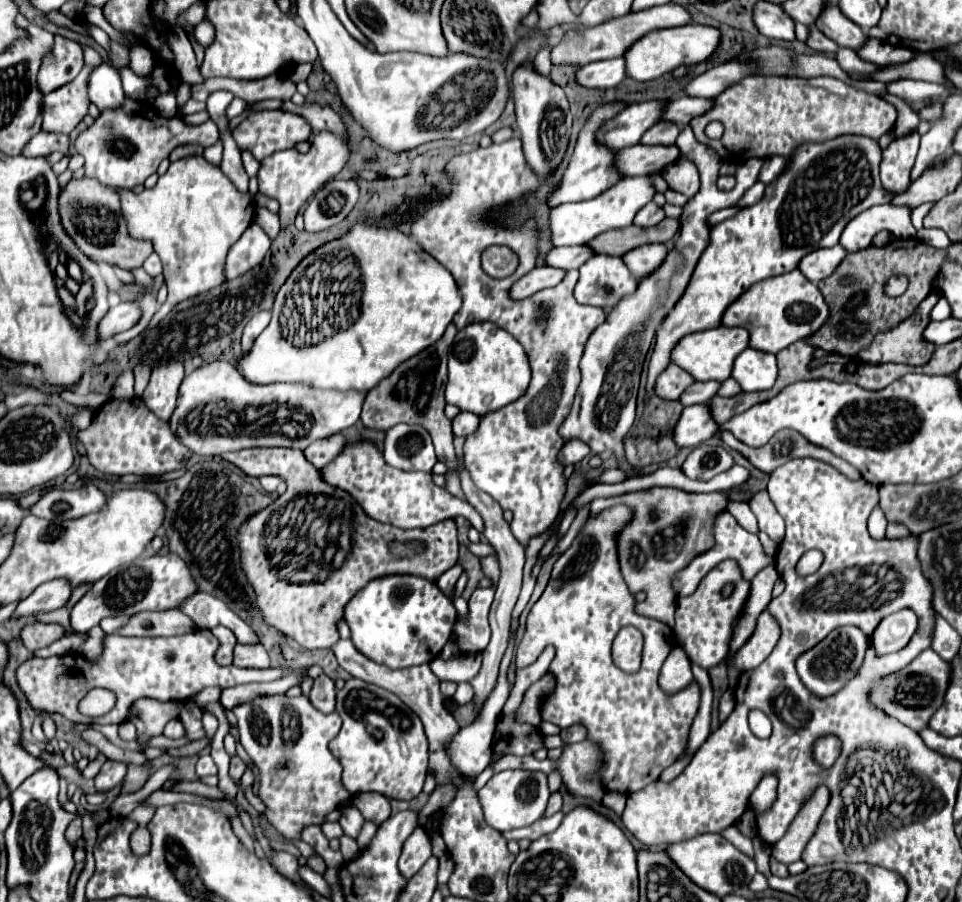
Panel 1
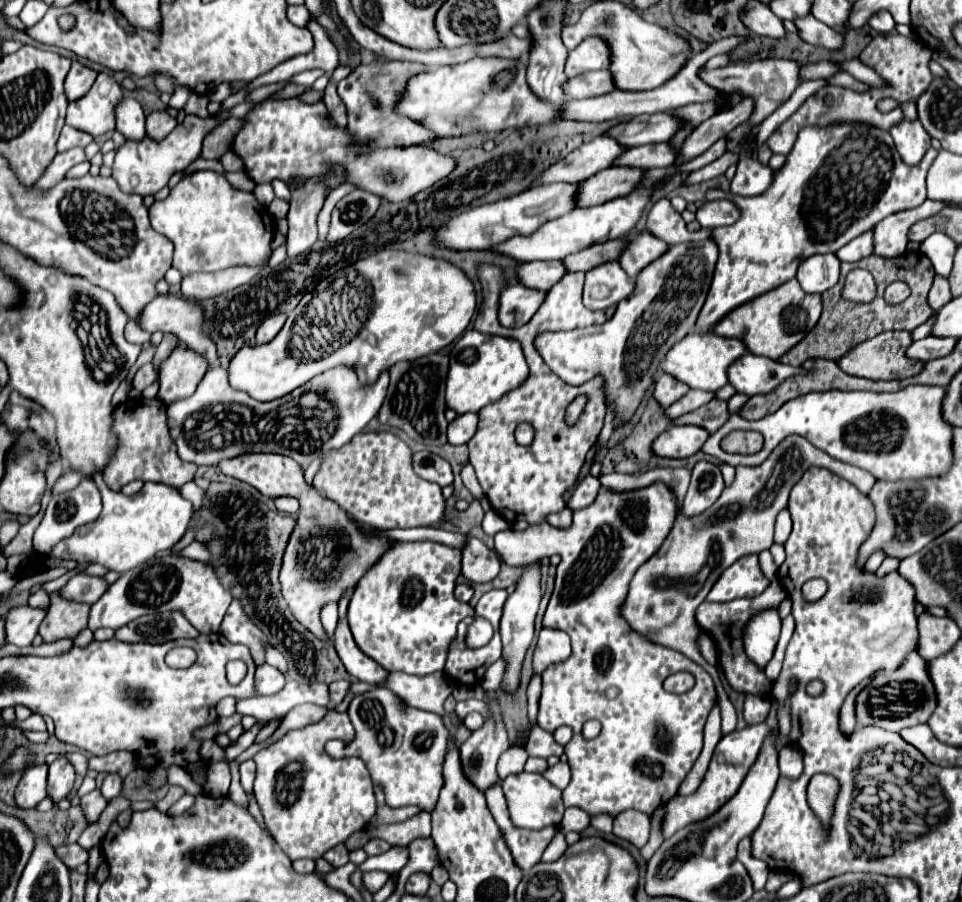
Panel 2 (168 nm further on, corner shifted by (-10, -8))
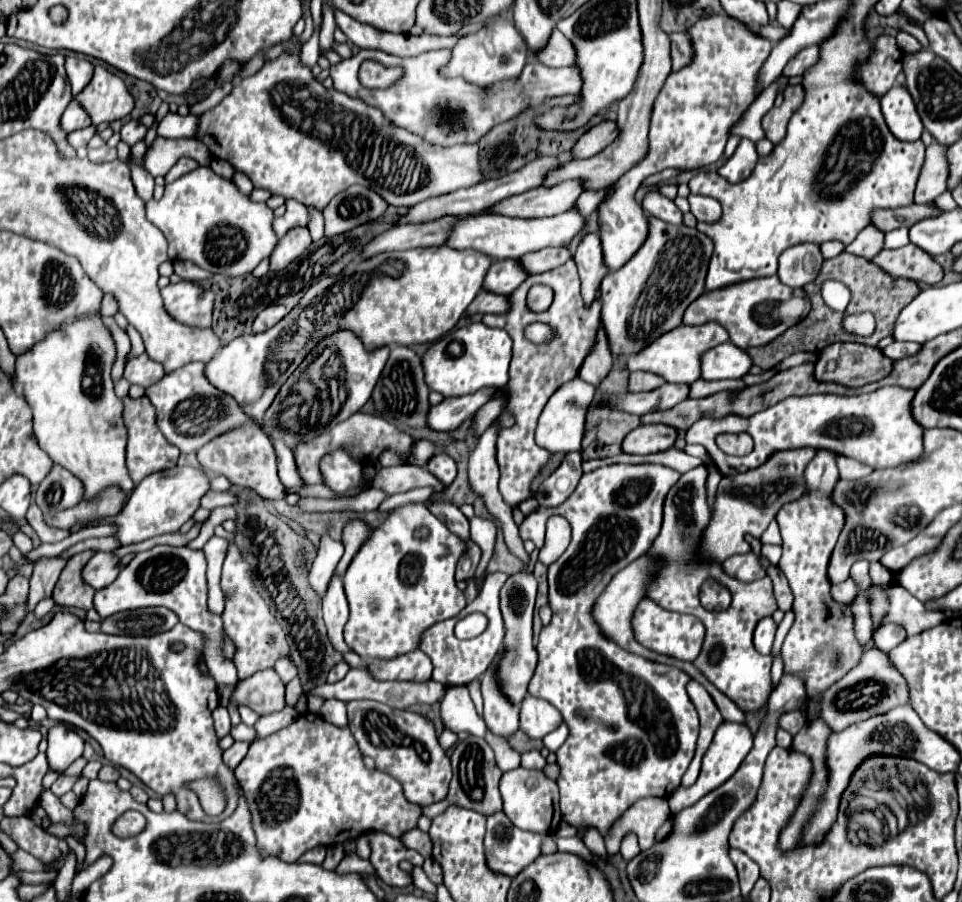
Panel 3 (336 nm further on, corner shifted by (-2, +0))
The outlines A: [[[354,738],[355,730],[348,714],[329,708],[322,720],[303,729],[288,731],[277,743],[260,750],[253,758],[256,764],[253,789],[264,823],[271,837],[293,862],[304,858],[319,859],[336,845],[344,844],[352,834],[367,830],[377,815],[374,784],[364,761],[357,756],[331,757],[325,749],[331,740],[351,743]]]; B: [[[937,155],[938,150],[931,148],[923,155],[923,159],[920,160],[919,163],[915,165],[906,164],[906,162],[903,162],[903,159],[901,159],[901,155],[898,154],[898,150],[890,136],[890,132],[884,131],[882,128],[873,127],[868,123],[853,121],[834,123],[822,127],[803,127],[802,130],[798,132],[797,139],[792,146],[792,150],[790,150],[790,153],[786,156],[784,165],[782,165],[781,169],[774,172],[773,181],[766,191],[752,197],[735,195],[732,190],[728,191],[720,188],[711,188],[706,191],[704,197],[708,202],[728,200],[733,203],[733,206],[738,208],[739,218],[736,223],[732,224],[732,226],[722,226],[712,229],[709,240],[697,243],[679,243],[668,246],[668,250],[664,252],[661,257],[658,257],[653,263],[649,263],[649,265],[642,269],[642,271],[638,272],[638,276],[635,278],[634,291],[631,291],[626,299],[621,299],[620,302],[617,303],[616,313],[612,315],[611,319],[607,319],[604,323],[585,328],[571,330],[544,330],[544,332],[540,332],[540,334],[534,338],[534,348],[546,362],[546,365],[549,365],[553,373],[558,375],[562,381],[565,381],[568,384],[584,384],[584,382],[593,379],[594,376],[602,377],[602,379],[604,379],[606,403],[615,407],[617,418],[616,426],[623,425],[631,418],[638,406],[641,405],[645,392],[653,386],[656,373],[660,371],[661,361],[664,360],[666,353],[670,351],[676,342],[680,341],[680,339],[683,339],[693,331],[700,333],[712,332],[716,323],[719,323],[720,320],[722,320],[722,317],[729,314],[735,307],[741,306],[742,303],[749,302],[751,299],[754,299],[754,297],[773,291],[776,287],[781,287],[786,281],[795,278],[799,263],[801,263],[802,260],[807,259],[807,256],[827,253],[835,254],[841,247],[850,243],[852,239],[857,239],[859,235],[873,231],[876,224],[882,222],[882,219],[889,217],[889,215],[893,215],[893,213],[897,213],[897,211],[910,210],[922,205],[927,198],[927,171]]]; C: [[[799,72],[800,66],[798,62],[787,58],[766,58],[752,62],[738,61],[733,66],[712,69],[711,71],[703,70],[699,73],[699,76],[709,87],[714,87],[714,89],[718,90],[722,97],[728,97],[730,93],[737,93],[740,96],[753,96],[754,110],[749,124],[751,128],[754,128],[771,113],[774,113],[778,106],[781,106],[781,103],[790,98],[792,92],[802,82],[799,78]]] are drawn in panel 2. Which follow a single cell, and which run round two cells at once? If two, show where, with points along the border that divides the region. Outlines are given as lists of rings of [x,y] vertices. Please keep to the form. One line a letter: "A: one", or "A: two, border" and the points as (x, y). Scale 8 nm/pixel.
A: one
B: two, border (709, 240), (712, 240), (717, 246), (718, 256), (705, 301), (696, 319), (695, 330)
C: one

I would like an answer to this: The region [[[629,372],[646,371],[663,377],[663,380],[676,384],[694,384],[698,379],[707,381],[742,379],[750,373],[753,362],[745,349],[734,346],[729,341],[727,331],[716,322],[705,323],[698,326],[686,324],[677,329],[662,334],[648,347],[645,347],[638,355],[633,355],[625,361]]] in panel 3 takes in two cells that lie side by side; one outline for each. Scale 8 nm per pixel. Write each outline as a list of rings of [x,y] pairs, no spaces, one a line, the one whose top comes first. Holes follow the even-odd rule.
[[[716,322],[698,326],[682,324],[677,329],[662,334],[659,339],[655,339],[648,347],[638,352],[638,355],[629,357],[625,363],[629,372],[646,371],[663,377],[666,382],[694,384],[695,381],[701,379],[702,355],[728,341],[727,331]]]
[[[728,341],[702,355],[701,378],[707,381],[742,379],[750,373],[752,366],[752,359],[745,349]]]

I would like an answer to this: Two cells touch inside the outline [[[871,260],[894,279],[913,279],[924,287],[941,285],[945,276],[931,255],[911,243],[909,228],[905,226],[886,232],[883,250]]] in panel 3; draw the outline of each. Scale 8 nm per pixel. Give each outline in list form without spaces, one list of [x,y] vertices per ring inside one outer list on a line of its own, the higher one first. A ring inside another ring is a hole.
[[[902,226],[899,229],[893,229],[892,231],[886,232],[886,236],[883,240],[883,249],[896,250],[910,243],[909,228]]]
[[[913,243],[896,250],[883,249],[871,260],[894,279],[913,279],[924,287],[941,285],[945,276],[941,265]]]

